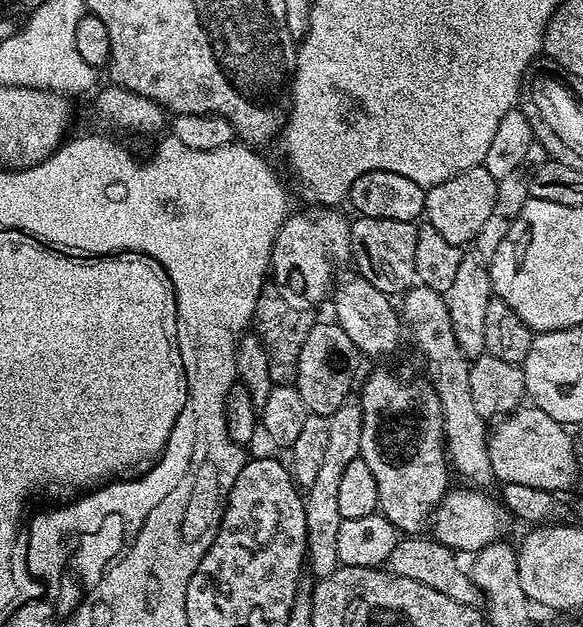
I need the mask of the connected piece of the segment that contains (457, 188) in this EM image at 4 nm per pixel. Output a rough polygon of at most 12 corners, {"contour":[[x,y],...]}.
{"contour":[[484,165],[427,190],[425,222],[473,244],[492,217],[498,180]]}

